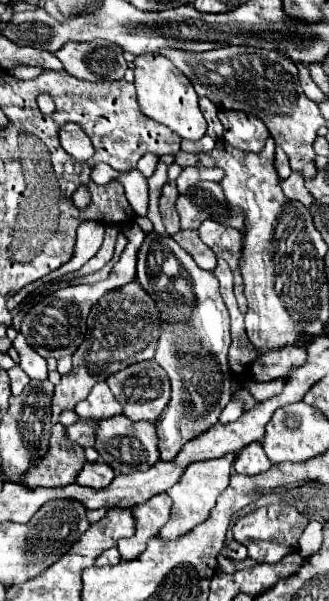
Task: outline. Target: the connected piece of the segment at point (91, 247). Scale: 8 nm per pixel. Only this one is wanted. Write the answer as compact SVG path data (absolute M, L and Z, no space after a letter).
M84 221L80 224L76 234L76 245L72 259L60 267L60 275L80 269L98 249L100 249L105 235L105 225L98 221Z

